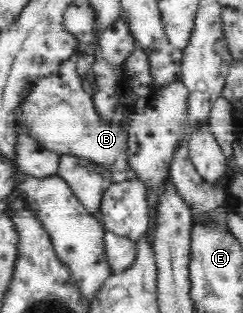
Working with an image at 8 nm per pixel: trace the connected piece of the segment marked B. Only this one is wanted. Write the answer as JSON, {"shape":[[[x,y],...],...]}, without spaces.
{"shape":[[[76,59],[65,61],[57,73],[41,77],[37,87],[25,103],[23,112],[31,130],[31,136],[39,140],[47,149],[58,154],[71,154],[88,159],[100,165],[109,173],[127,173],[132,171],[129,162],[129,130],[116,116],[101,116],[95,107],[93,96],[85,92],[76,73]]]}

